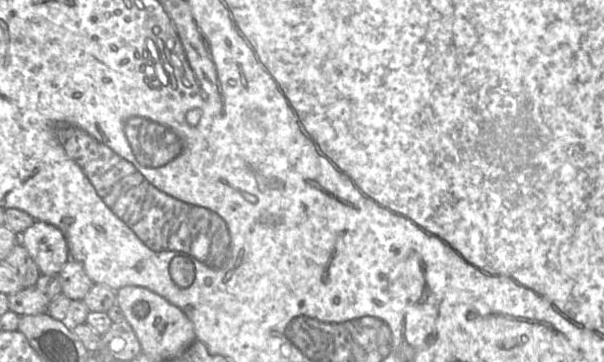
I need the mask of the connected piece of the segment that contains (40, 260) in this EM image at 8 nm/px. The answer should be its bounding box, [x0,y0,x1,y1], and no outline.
[19,221,70,274]

